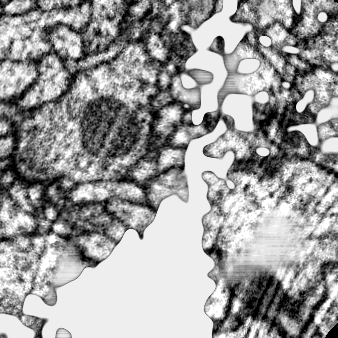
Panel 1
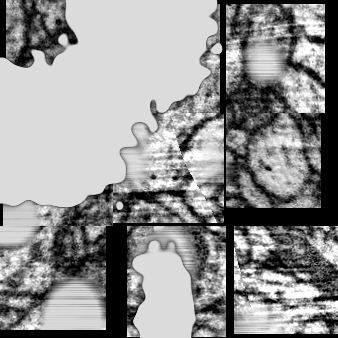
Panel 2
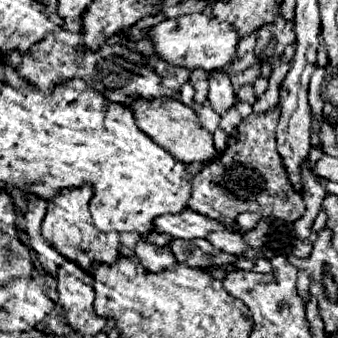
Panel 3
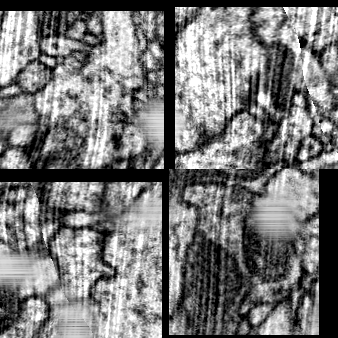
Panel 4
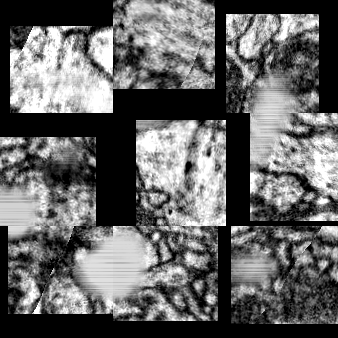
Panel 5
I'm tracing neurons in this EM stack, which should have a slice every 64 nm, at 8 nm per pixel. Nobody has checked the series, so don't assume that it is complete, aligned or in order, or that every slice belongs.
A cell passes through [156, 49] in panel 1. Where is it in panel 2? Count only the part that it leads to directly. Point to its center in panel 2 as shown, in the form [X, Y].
[257, 234]

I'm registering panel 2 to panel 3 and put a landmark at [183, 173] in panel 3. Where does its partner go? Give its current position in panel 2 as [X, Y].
[168, 193]

